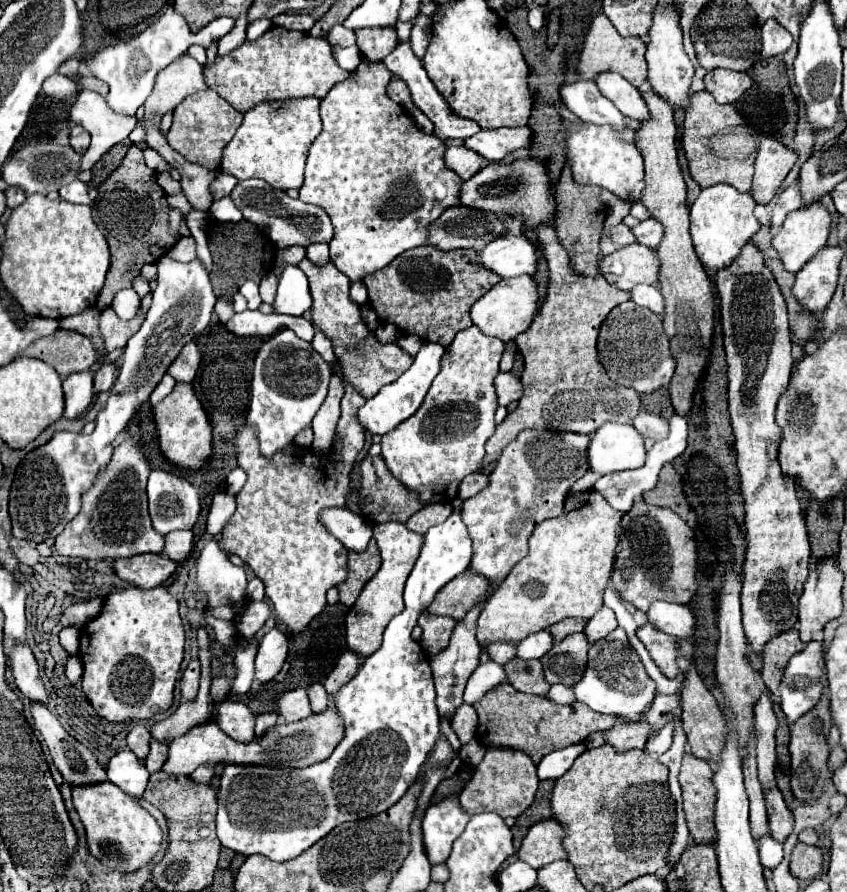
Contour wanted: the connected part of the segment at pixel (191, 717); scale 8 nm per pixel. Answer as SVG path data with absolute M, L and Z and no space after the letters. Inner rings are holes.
M205 626L197 628L198 656L201 666L199 694L195 702L189 706L179 706L169 718L157 722L151 726L151 736L159 742L173 740L185 732L191 730L191 726L203 724L211 718L213 712L213 700L211 700L210 685L211 677L211 653L209 649L209 635Z

